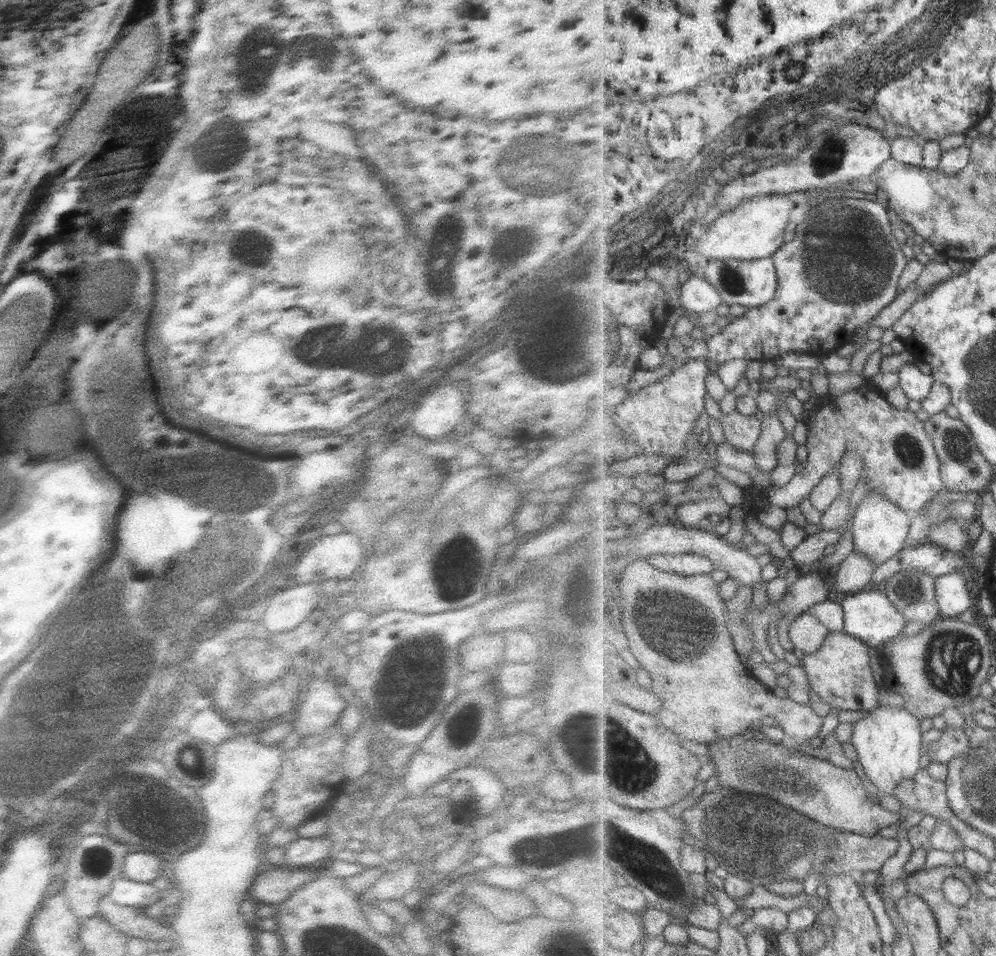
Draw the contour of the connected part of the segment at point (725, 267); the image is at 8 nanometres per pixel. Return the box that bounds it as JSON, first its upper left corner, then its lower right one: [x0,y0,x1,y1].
[705,257,780,309]

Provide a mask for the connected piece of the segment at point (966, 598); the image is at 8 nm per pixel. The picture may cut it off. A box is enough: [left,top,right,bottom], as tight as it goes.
[936,571,976,618]

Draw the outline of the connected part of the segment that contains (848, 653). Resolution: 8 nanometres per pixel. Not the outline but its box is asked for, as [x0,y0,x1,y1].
[803,632,880,713]

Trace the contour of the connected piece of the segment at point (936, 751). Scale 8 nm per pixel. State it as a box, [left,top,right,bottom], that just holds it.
[928,726,971,764]

